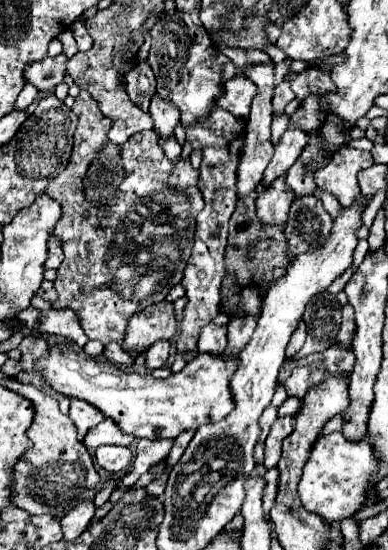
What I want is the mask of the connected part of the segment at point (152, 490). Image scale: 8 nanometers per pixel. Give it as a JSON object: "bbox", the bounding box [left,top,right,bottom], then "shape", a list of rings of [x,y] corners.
{"bbox":[145,465,172,496],"shape":[[[167,465],[167,469],[165,470],[165,473],[159,478],[159,480],[154,480],[149,485],[147,485],[145,489],[148,494],[159,496],[164,492],[168,475],[171,469],[172,468]]]}

